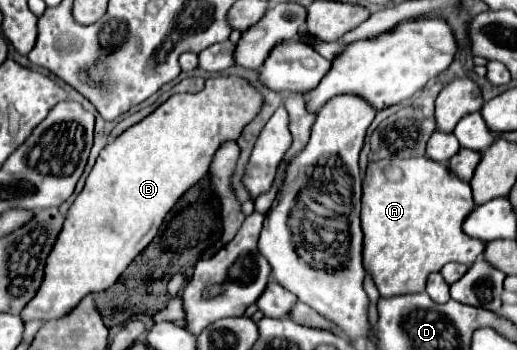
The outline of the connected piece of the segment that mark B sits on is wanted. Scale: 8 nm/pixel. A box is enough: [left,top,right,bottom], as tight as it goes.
[21,75,263,321]

